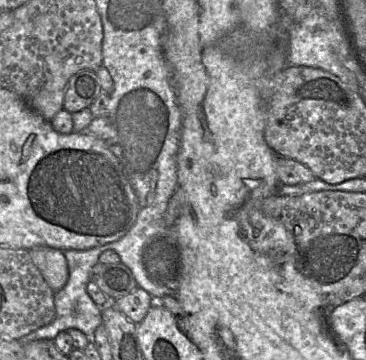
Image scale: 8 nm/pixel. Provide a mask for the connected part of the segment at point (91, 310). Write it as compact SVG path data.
M106 244L88 250L63 251L68 264L69 277L66 285L54 294L55 319L48 325L18 339L21 344L42 339L54 340L59 332L72 328L83 332L88 338L88 343L93 342L94 332L102 324L102 309L87 293L87 284L90 281L90 271L98 263L99 256L105 251L105 247Z

